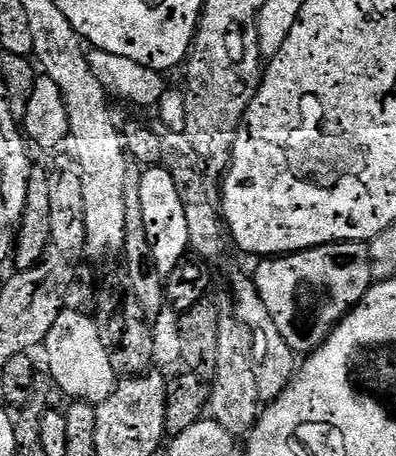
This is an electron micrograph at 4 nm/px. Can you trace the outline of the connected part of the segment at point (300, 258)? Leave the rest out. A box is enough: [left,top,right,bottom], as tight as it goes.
[252,243,372,355]

